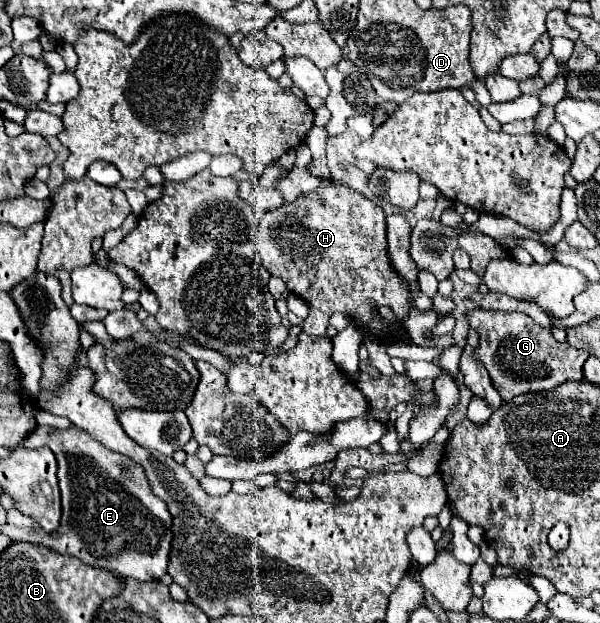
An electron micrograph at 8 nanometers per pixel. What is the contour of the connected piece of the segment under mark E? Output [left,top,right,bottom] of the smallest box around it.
[26,425,172,581]

